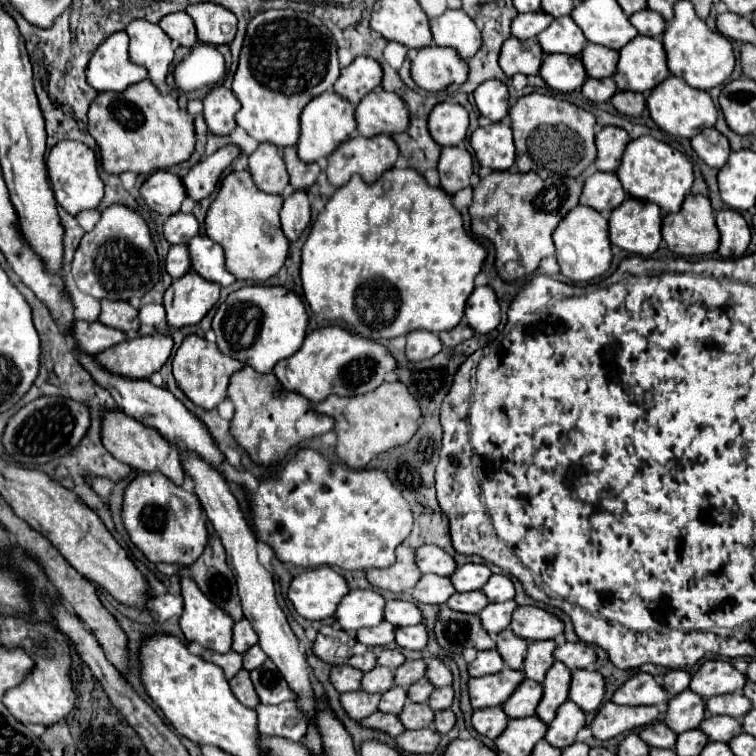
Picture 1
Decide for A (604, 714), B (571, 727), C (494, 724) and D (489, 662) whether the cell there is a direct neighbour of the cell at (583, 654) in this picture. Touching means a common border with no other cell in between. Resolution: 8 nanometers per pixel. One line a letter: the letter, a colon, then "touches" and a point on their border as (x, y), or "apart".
A: apart
B: apart
C: apart
D: apart

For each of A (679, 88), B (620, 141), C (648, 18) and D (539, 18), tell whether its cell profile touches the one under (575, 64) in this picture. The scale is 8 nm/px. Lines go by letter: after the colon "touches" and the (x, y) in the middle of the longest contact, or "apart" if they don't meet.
A: apart
B: apart
C: apart
D: apart

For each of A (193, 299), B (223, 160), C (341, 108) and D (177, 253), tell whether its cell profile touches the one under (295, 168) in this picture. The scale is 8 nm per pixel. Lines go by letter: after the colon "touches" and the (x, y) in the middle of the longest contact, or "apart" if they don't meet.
A: apart
B: apart
C: touches (303, 159)
D: apart

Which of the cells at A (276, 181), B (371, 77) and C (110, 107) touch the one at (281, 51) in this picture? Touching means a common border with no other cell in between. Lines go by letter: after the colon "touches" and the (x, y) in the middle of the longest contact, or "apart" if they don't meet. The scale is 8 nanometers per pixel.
A: touches (270, 143)
B: touches (337, 79)
C: apart

